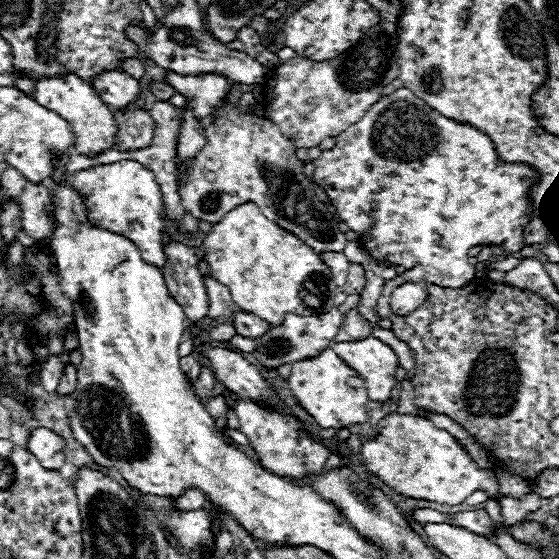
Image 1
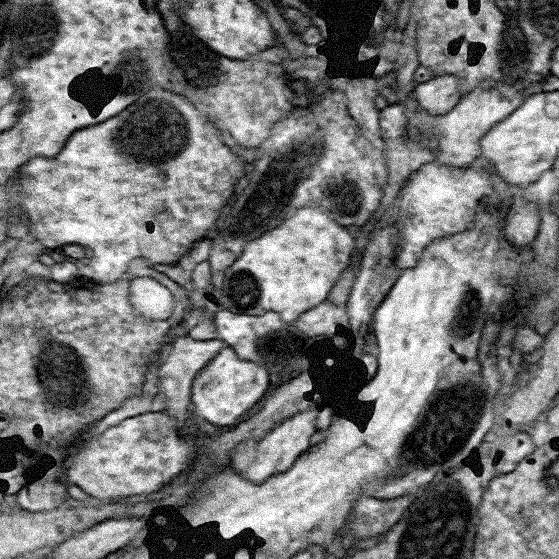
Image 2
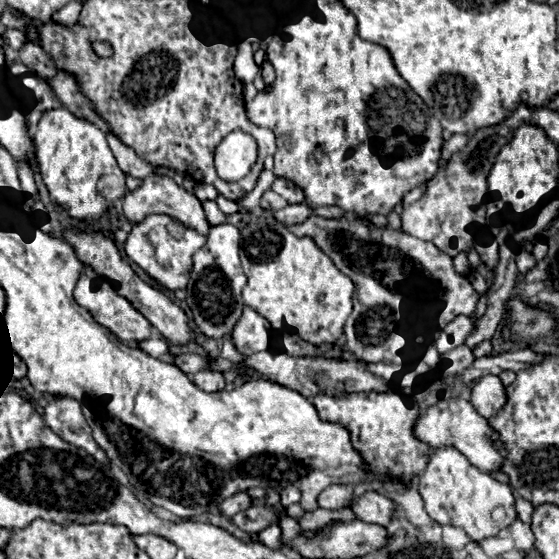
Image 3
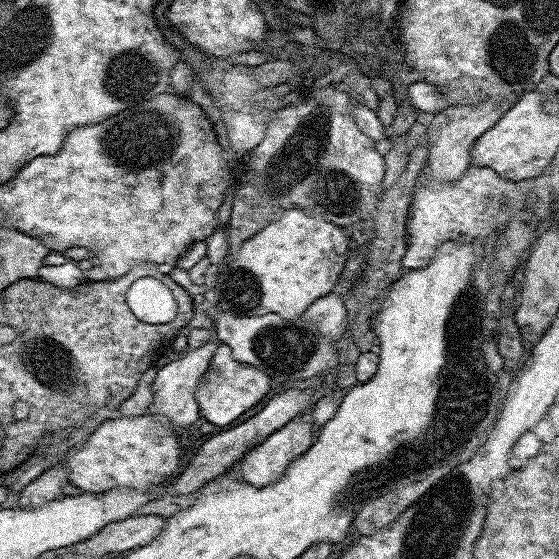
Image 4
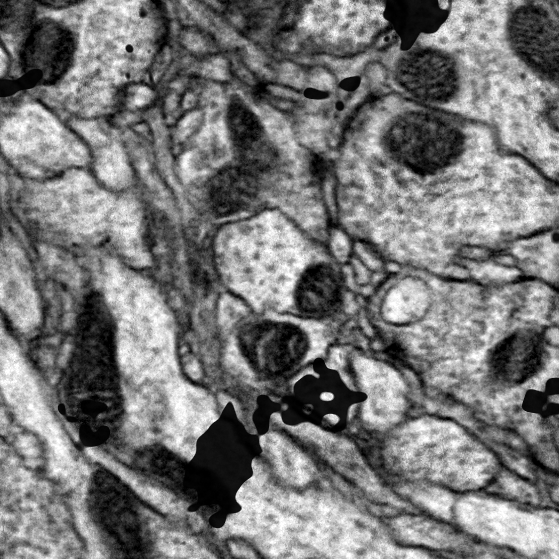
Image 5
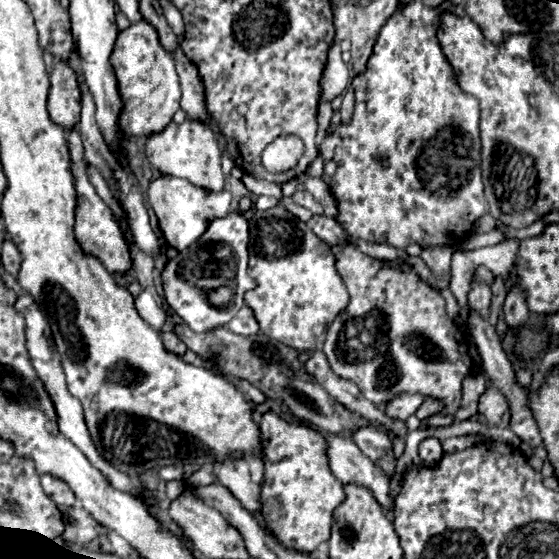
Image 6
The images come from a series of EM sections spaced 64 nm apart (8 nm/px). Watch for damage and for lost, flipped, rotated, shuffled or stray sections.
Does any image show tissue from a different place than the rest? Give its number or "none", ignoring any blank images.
none

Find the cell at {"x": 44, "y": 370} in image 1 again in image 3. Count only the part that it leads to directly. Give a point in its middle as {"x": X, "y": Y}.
{"x": 255, "y": 519}

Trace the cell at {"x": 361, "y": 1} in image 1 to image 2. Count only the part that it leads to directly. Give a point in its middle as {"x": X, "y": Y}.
{"x": 224, "y": 19}

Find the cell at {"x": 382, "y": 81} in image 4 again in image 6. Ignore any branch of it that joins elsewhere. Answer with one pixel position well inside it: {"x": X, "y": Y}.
{"x": 395, "y": 337}

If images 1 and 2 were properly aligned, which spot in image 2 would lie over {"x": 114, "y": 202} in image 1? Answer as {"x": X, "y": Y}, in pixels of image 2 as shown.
{"x": 445, "y": 204}

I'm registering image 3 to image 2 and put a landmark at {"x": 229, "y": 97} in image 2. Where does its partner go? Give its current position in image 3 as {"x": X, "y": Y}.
{"x": 448, "y": 195}

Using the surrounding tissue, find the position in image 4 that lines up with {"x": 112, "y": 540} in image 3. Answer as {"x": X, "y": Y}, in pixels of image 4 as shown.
{"x": 505, "y": 491}

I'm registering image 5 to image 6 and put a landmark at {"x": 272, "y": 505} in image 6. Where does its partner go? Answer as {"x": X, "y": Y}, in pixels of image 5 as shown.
{"x": 57, "y": 239}

